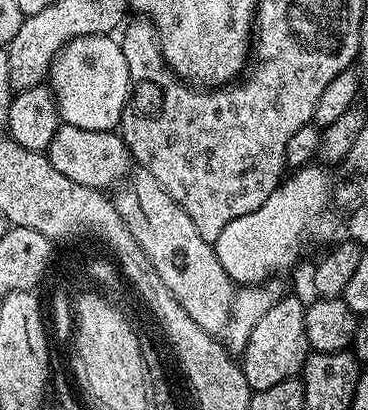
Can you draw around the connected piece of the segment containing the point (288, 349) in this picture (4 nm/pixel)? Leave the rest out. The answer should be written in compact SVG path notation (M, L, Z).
M286 293L276 301L276 305L272 305L272 309L268 309L268 313L264 313L264 317L260 317L260 321L256 321L252 337L248 337L248 345L240 356L240 366L251 392L268 389L279 381L295 378L301 372L307 355L311 354L308 333L304 333L305 312L306 303Z

